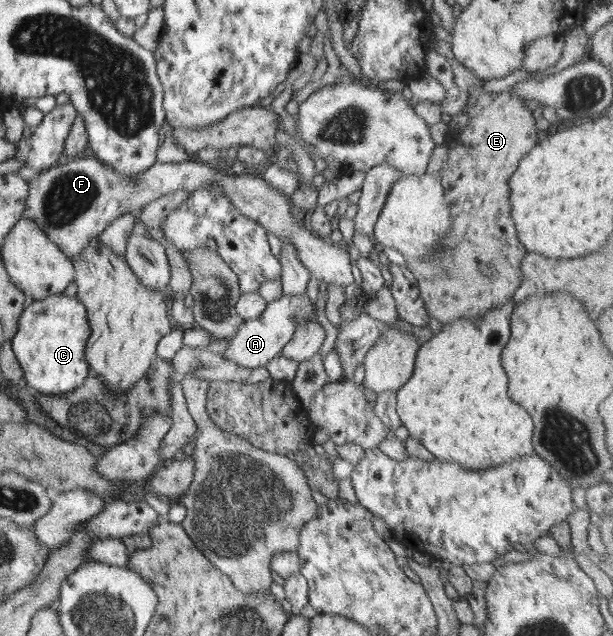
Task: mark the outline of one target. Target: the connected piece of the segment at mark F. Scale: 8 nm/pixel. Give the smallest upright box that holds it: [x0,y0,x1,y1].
[22,155,191,260]

